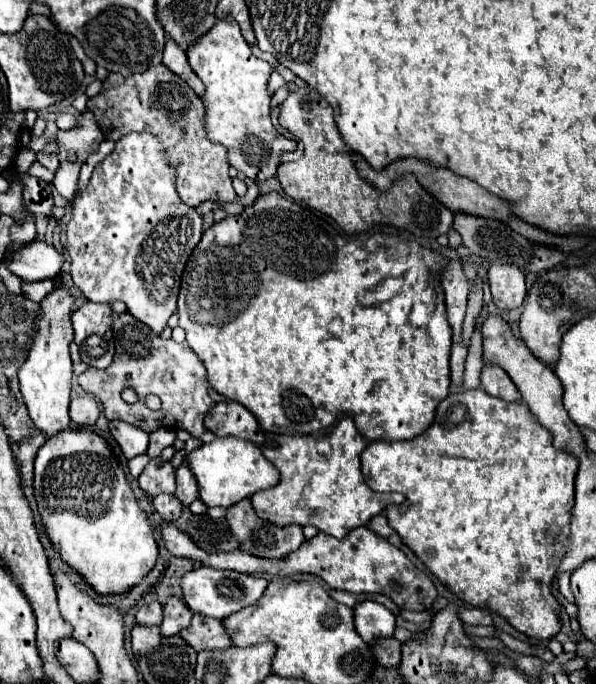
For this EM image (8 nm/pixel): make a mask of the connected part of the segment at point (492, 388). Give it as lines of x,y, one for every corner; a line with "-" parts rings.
485,363
483,371
481,371
481,387
489,395
505,399
505,401
519,401
521,399
517,387
509,379
507,371
495,363

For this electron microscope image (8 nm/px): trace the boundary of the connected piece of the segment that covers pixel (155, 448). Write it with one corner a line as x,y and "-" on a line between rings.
155,429
155,431
149,435
147,455
149,455
149,457
159,457
165,447
173,445
173,441
175,441
175,429

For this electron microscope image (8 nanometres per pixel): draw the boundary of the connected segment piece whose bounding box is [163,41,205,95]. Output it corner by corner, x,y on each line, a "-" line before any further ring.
167,41
165,53
163,53
163,65
165,65
167,69
171,69
173,73
177,73
183,81
187,81
187,85
189,85
197,95
203,95
205,85
203,85
201,79
193,73
191,65
189,65
189,61
187,61
185,51
183,51
175,41

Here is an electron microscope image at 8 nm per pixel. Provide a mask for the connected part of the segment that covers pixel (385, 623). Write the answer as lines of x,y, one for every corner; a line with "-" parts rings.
365,601
355,607
355,629
369,645
379,639
391,639
395,627
395,615
381,603

